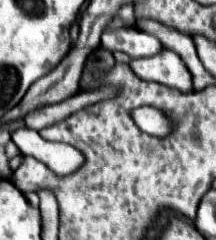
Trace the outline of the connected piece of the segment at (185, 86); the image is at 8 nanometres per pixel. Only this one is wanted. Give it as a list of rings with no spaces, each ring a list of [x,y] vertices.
[[[164,48],[154,56],[132,60],[130,68],[140,80],[158,82],[158,84],[176,88],[180,92],[190,92],[192,90],[190,72],[188,72],[186,64],[182,62],[182,58],[172,50]]]

